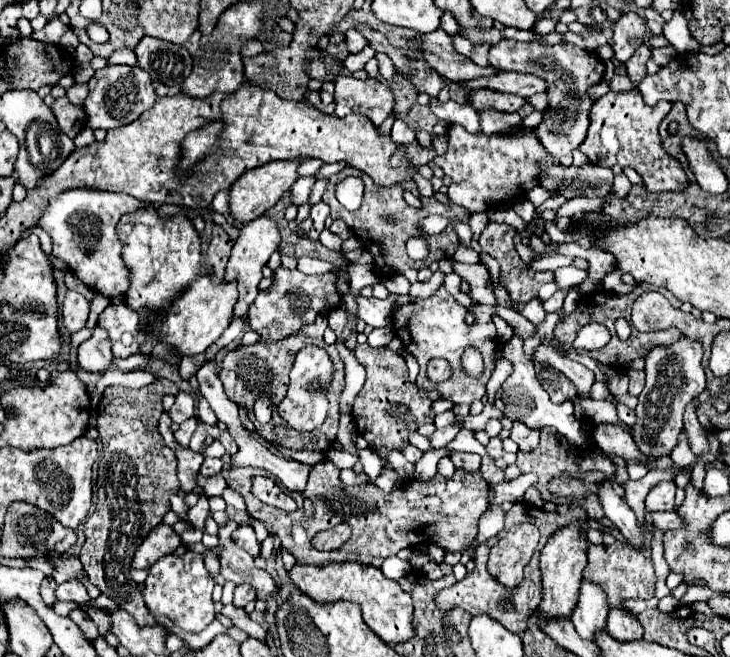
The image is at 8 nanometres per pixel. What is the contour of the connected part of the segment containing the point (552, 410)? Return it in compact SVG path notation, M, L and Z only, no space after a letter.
M514 335L504 347L502 353L506 359L510 359L514 363L514 371L512 375L504 381L504 385L496 391L496 407L512 421L522 421L528 427L536 427L542 429L546 425L556 427L564 437L568 437L568 441L572 441L574 445L582 445L584 443L584 433L580 429L580 421L578 417L574 417L570 413L570 401L562 403L562 405L554 405L548 397L548 393L540 387L536 373L534 373L534 365L530 359L524 357L522 353L522 339L518 335Z

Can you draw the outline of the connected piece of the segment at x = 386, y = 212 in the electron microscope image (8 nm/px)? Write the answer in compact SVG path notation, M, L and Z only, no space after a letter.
M348 167L340 173L340 177L360 177L364 183L366 183L366 193L364 193L364 203L358 211L346 211L338 199L336 199L336 185L342 181L338 179L336 183L332 183L322 201L328 203L332 207L332 217L338 217L338 219L344 219L346 225L350 225L350 229L354 231L354 235L362 241L364 249L372 255L374 259L374 267L384 273L384 275L390 275L390 273L404 273L408 269L420 269L422 263L418 261L412 261L406 253L406 239L412 237L412 235L418 235L418 223L436 213L436 215L444 215L444 217L458 217L456 209L446 209L442 203L438 203L434 197L420 197L422 201L422 207L416 209L416 207L410 207L406 201L404 201L404 189L402 185L392 185L392 187L386 187L386 189L378 189L378 185L374 185L374 181L370 181L370 177L366 177L366 173L362 173L360 169L354 169L354 167Z

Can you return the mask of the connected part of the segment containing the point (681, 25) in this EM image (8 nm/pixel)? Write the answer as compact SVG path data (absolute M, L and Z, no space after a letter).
M676 9L672 21L666 23L666 27L664 27L664 37L666 37L680 53L700 53L700 47L702 47L702 45L700 45L698 41L694 41L694 37L690 37L686 19L684 19L684 15L682 15L680 9Z

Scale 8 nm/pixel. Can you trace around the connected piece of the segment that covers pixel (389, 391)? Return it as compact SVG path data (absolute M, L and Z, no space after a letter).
M368 343L356 345L356 357L366 367L366 383L356 395L352 405L352 417L356 421L358 433L368 441L368 449L380 455L384 467L392 467L386 459L390 451L404 451L408 447L408 435L414 433L420 425L432 423L434 413L430 401L418 393L418 389L408 381L406 361L390 351L388 347L374 349Z

